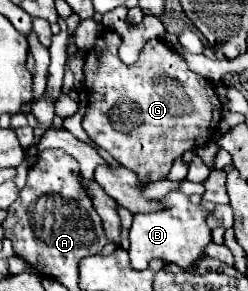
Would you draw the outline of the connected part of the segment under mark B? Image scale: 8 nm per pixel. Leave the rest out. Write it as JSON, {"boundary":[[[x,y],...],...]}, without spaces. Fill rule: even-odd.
{"boundary":[[[172,190],[160,202],[164,204],[166,210],[156,210],[152,214],[134,214],[128,232],[128,240],[130,240],[128,254],[130,254],[132,268],[144,270],[148,268],[150,260],[160,258],[164,262],[174,262],[180,268],[188,270],[204,254],[206,244],[212,240],[210,228],[206,226],[208,212],[202,206],[192,204],[180,190]]]}

